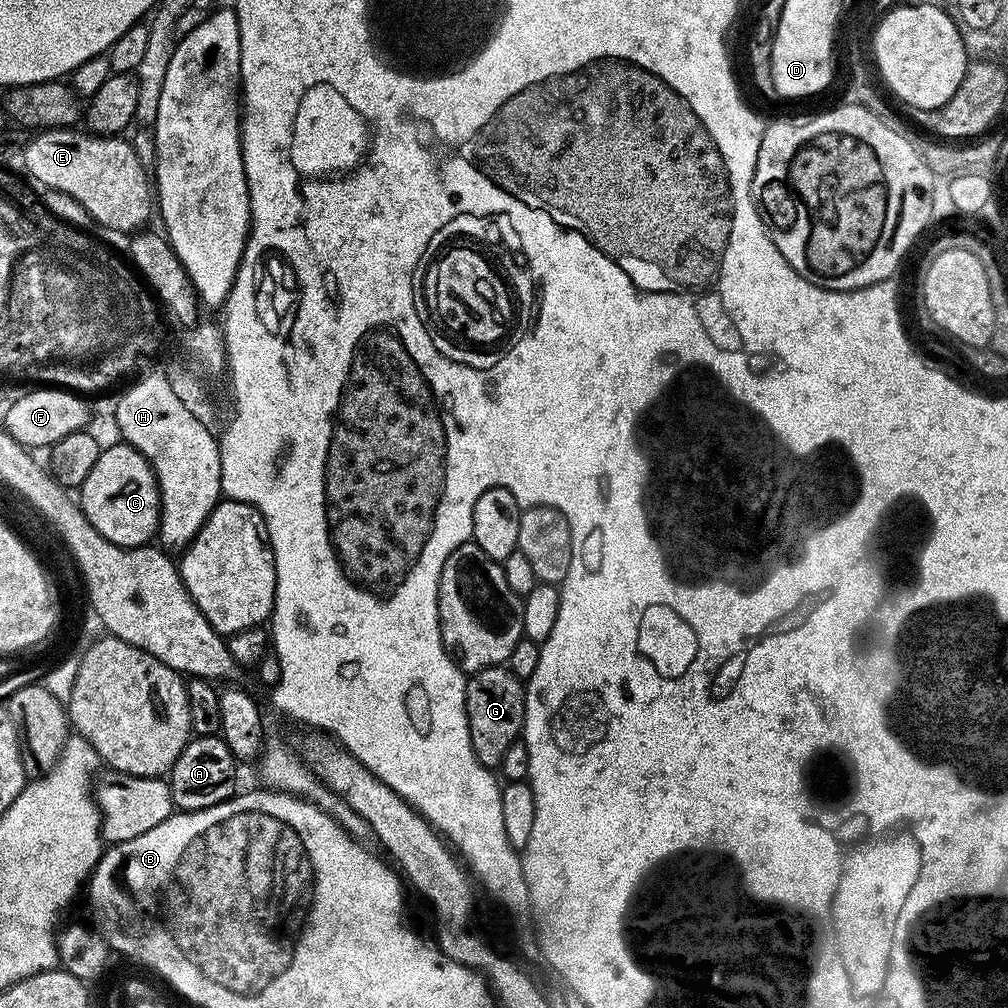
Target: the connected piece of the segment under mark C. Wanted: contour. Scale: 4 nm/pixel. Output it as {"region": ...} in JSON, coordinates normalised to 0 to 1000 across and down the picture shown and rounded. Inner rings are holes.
{"region":[[[114,439],[100,447],[93,466],[85,470],[85,478],[77,485],[77,499],[101,534],[122,544],[142,544],[159,523],[159,484],[143,451],[125,439]]]}

